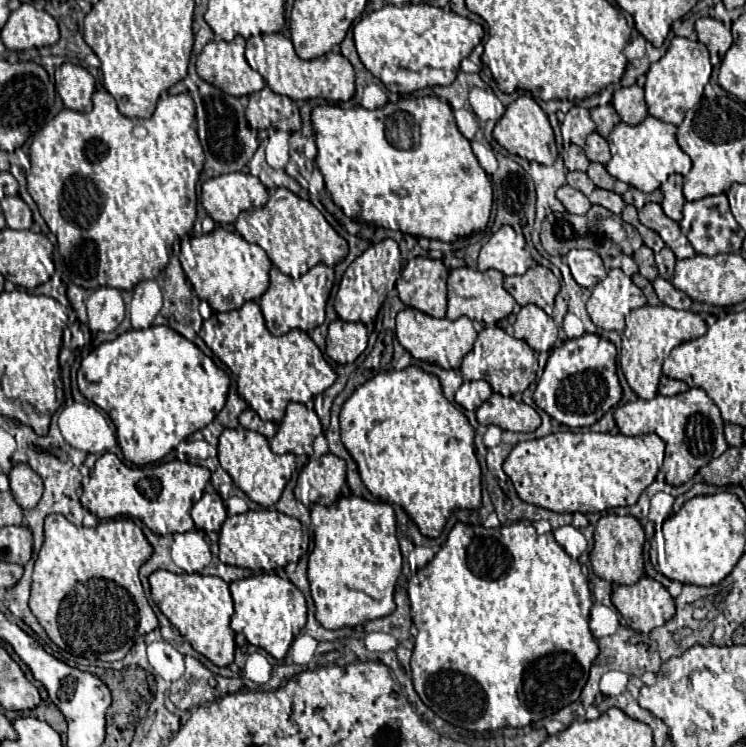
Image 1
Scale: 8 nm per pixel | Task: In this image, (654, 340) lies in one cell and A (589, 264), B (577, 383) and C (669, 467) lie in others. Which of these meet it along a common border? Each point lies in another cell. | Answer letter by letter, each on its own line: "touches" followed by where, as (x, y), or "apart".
A: apart
B: touches (617, 361)
C: touches (647, 399)

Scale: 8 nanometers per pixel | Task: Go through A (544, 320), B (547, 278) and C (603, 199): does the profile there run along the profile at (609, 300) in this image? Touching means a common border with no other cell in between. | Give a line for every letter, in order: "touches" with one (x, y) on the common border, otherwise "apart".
A: apart
B: apart
C: apart

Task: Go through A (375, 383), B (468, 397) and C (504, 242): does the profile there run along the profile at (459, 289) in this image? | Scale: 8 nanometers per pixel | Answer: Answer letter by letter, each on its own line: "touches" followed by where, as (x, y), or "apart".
A: apart
B: apart
C: touches (491, 269)

